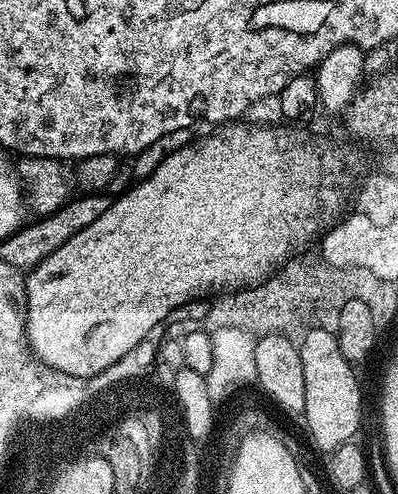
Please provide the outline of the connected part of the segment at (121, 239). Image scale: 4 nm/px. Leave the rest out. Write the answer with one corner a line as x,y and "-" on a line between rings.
220,124
216,128
219,130
209,134
203,142
195,139
190,145
172,150
152,174
132,184
126,193
116,196
111,206
99,218
93,219
93,223
77,231
67,242
61,243
26,274
25,341
30,352
32,349
43,360
40,362
46,368
83,377
103,374
107,367
120,361
153,331
151,327
153,321
166,313
168,307
176,305
177,299
190,302
196,298
196,295
209,291
209,287
217,283
256,280
257,275
261,275
264,270
270,271
271,265
285,259
285,251
289,243
307,237
307,233
311,233
307,192
297,175
297,159
290,152
287,154
287,148
291,144
292,146
296,144
294,135
287,129
278,129
275,125
243,124

